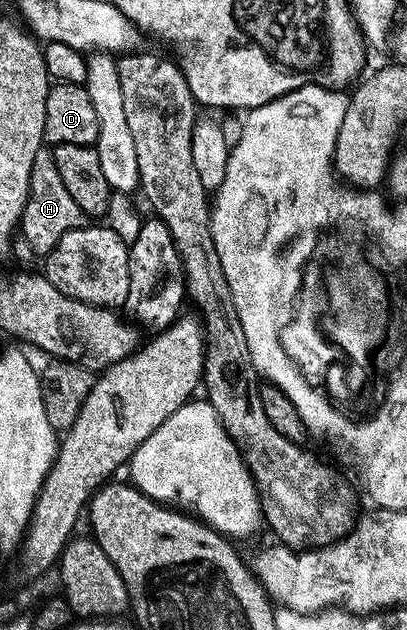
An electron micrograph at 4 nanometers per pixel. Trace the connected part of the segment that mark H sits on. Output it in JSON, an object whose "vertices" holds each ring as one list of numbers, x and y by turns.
{"vertices":[[42,145,39,153,35,153,35,165,31,165,31,181,27,201,23,205,23,213,19,224,19,235,25,238,25,243,38,257,44,257,55,249,57,242,76,227,84,227,87,216,75,205,71,193,63,186,59,177,59,169,55,169,52,150]]}

